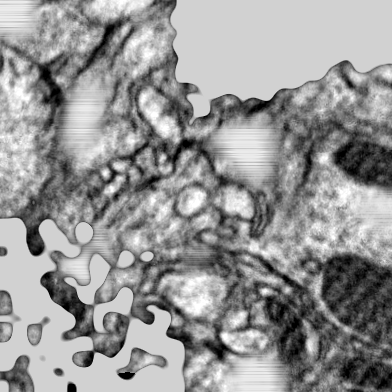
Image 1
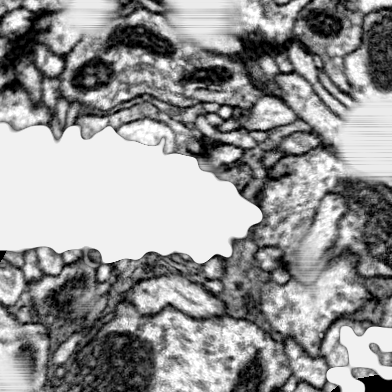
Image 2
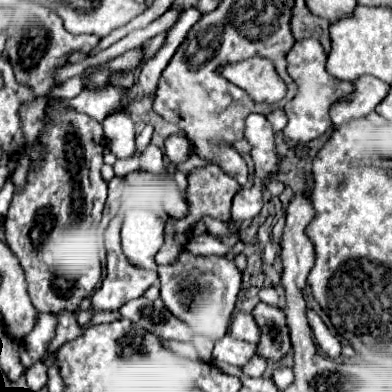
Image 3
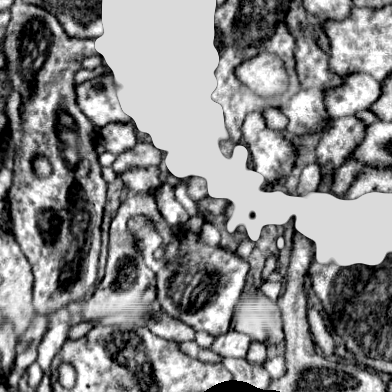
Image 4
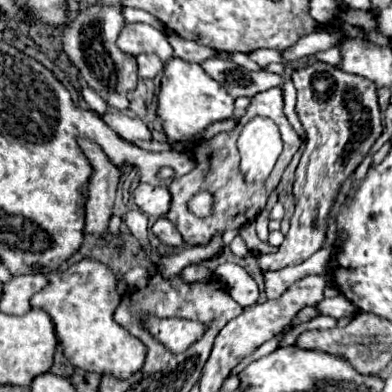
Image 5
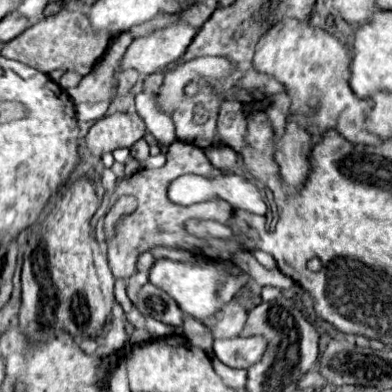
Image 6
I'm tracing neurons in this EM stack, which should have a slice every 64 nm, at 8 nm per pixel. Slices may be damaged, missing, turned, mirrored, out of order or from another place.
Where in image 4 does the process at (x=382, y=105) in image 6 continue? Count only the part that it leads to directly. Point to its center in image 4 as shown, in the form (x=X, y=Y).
(x=361, y=91)

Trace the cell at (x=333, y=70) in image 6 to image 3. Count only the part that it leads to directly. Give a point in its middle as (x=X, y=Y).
(x=308, y=113)

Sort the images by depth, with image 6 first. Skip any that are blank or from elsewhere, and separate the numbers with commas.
6, 1, 5, 2, 3, 4

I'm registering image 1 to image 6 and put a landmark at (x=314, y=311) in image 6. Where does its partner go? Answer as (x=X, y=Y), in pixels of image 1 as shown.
(x=315, y=312)

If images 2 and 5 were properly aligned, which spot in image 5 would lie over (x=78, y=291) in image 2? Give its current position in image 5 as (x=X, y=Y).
(x=101, y=69)

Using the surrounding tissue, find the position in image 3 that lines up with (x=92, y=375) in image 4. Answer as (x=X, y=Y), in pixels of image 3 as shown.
(x=95, y=370)

